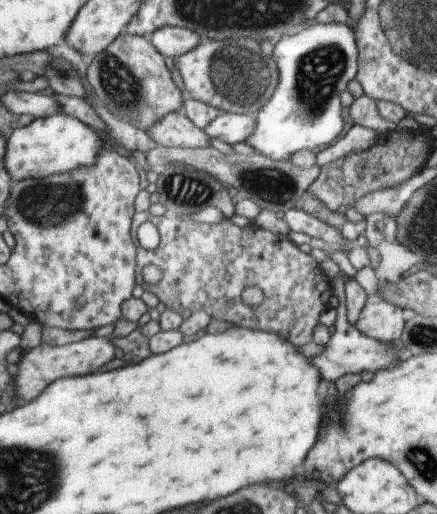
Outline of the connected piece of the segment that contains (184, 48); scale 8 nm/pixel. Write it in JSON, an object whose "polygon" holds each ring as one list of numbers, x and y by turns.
{"polygon":[[163,26,147,37,160,53,174,60,198,47,202,39,192,28,172,26]]}

